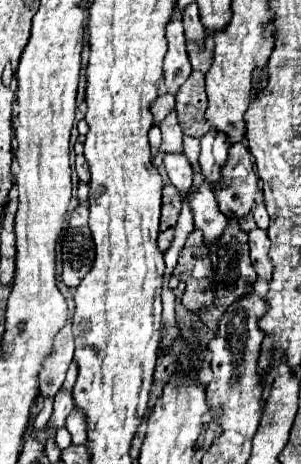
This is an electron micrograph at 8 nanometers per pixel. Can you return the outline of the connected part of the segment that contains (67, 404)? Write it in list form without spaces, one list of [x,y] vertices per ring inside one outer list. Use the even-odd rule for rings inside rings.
[[[61,389],[55,395],[55,405],[53,405],[53,413],[51,413],[51,419],[55,423],[55,431],[65,427],[65,419],[71,413],[71,409],[73,409],[73,399],[69,397],[69,391]]]

